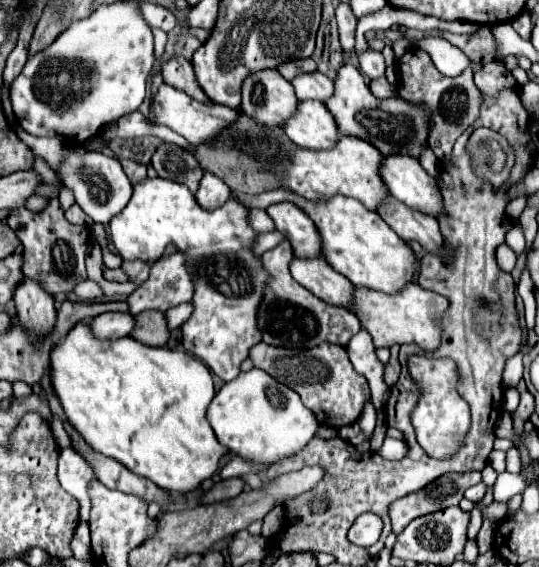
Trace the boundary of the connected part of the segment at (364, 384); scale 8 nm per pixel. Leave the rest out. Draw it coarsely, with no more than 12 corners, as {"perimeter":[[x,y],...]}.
{"perimeter":[[260,341],[254,367],[294,389],[322,427],[356,423],[368,381],[346,349]]}

